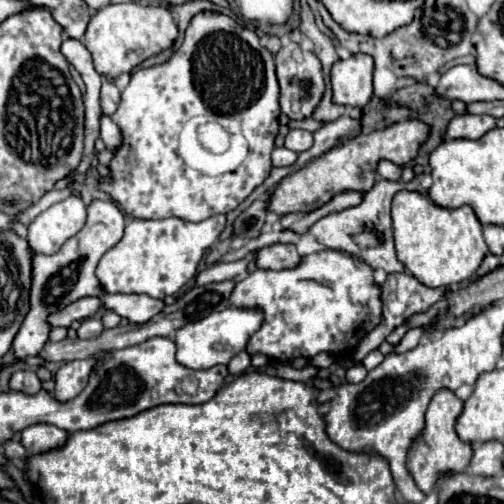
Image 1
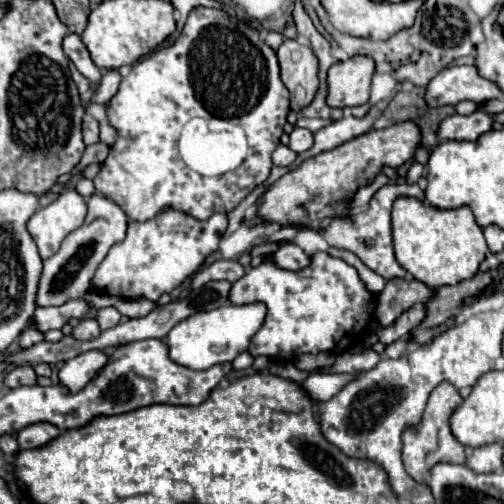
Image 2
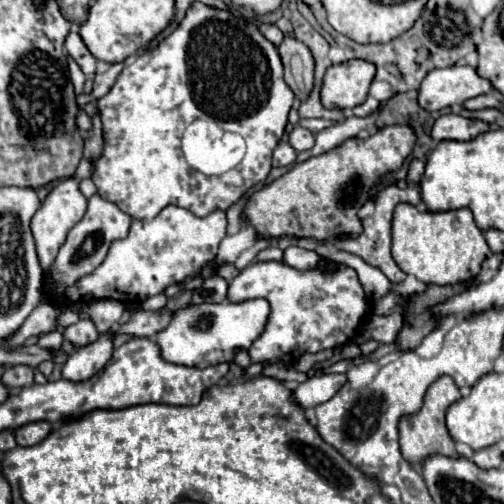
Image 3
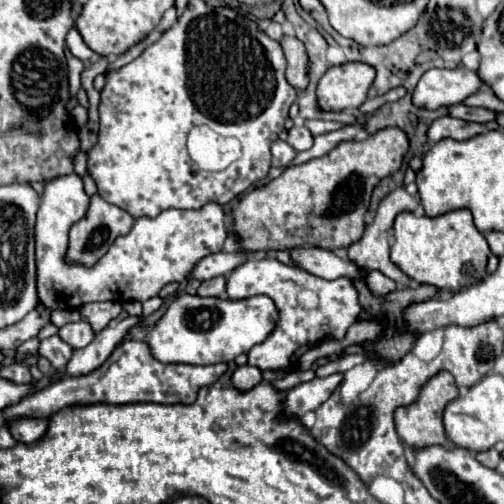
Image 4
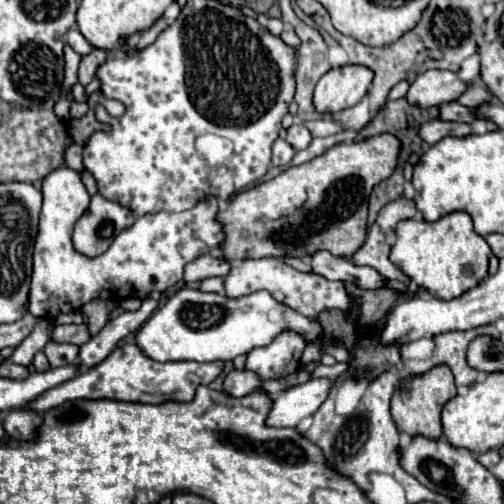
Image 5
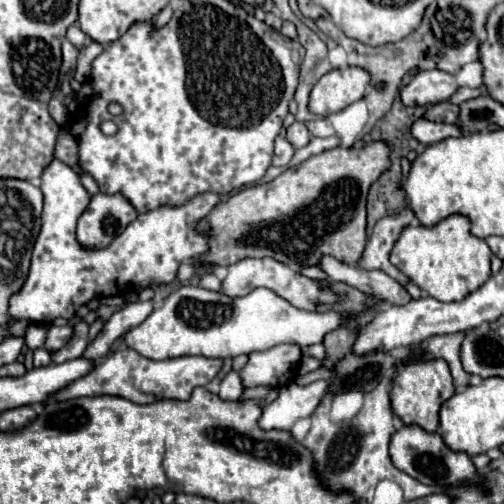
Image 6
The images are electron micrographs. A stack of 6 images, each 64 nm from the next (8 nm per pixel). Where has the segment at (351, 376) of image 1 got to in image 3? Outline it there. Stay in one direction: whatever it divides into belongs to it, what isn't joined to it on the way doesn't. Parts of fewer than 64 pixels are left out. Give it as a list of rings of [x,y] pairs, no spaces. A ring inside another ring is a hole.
[[[346,374],[312,376],[294,388],[294,398],[302,408],[312,408],[328,402],[346,384]]]

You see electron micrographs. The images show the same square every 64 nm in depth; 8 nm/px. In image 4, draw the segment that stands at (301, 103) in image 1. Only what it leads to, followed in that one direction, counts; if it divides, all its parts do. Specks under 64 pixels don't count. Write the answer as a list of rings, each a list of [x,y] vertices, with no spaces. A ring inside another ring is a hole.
[[[284,36],[280,46],[288,62],[288,68],[286,68],[288,84],[296,90],[304,90],[308,86],[308,72],[310,72],[310,60],[304,44],[294,36]]]

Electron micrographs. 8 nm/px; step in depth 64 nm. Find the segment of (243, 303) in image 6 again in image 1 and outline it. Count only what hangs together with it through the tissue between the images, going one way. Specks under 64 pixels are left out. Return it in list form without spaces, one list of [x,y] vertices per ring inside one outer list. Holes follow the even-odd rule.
[[[226,308],[222,312],[212,312],[204,320],[196,320],[186,324],[176,332],[176,360],[192,370],[212,368],[216,364],[228,364],[238,352],[246,348],[248,338],[258,332],[262,326],[262,312],[260,310],[242,310],[242,308]]]

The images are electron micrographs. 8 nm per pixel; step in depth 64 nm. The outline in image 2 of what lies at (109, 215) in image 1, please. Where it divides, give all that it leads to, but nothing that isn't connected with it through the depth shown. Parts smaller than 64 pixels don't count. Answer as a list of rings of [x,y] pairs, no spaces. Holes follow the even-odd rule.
[[[92,194],[88,200],[88,216],[84,224],[68,234],[60,246],[60,250],[52,256],[42,260],[42,274],[38,282],[38,292],[36,292],[36,306],[46,308],[46,306],[62,306],[68,300],[74,298],[84,298],[88,292],[92,292],[92,278],[98,268],[98,264],[104,260],[106,252],[124,240],[126,236],[126,226],[128,218],[122,212],[118,204],[112,200]],[[30,318],[30,324],[22,330],[22,334],[20,334],[20,338],[18,338],[18,346],[22,348],[22,350],[26,350],[26,348],[32,348],[34,344],[38,344],[38,342],[42,342],[44,340],[44,332],[40,332],[36,326],[34,326],[34,318]]]

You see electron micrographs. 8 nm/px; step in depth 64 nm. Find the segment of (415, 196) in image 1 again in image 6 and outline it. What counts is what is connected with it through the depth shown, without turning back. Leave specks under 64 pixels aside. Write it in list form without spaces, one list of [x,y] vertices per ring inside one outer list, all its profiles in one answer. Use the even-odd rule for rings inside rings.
[[[452,214],[430,228],[422,224],[406,226],[394,244],[390,262],[432,298],[454,302],[490,278],[490,254],[488,244],[470,232],[470,220],[462,214]]]

